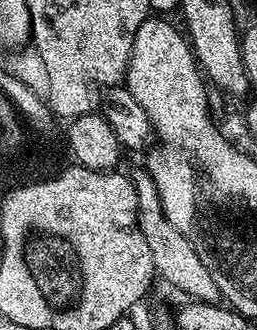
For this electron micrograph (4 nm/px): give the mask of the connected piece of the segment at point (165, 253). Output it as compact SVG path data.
M138 168L138 171L132 174L132 181L136 188L140 232L144 232L144 241L148 244L148 252L152 252L155 275L161 281L163 278L168 285L175 286L180 293L186 294L182 296L187 299L196 302L221 303L223 301L222 293L220 288L216 288L216 280L212 280L212 272L208 272L208 268L204 268L204 260L200 260L196 248L192 248L192 244L184 236L184 232L180 232L180 228L176 228L176 224L172 224L172 220L168 220L168 216L164 214L160 192L156 192L156 184L152 180L152 176L146 173L145 169Z

